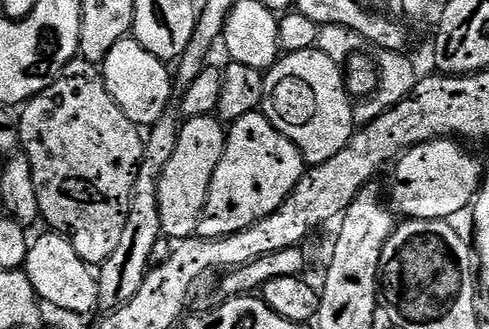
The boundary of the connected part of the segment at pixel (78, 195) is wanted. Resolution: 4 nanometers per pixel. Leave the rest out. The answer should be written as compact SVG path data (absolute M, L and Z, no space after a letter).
M79 58L72 60L64 67L63 73L46 91L38 93L37 96L33 96L31 100L27 101L23 105L22 111L24 113L19 113L18 116L19 147L22 149L23 156L30 162L30 170L34 170L34 194L38 194L38 206L40 207L43 223L48 223L47 227L51 231L68 237L69 242L74 246L74 250L78 252L87 265L99 266L104 264L106 258L110 258L110 254L114 254L118 241L122 239L122 230L126 230L126 218L128 217L128 207L132 201L134 182L144 157L145 137L142 135L141 129L134 122L130 122L130 118L126 118L126 114L122 114L122 110L117 107L114 98L110 98L110 94L104 85L101 69L90 61Z

